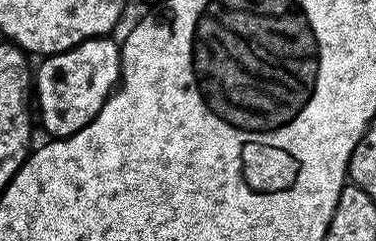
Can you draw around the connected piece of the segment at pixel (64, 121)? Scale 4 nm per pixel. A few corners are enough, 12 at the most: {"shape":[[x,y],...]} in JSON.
{"shape":[[113,37],[42,58],[40,126],[86,127],[121,81]]}

